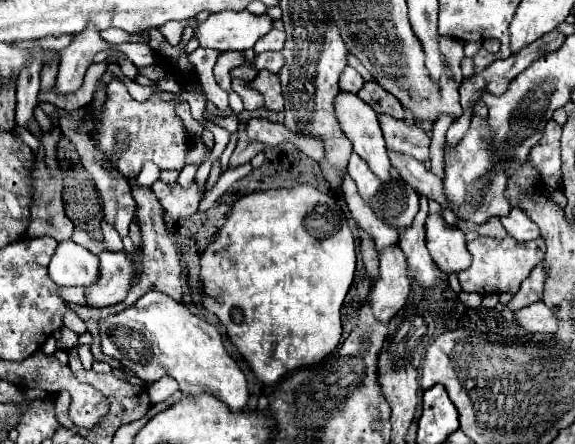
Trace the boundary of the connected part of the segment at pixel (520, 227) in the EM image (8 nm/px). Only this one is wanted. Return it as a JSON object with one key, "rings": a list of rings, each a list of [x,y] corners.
{"rings":[[[512,207],[512,211],[506,217],[500,217],[500,223],[516,241],[532,241],[540,237],[538,227],[518,207]]]}

